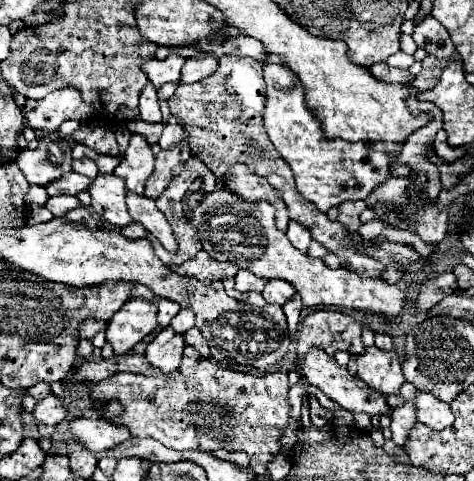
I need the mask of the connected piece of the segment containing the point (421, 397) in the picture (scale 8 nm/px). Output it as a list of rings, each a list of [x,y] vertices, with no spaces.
[[[417,391],[415,399],[417,399],[417,419],[421,423],[425,423],[437,431],[443,427],[449,427],[453,423],[453,413],[451,413],[449,405],[439,401],[435,395]]]

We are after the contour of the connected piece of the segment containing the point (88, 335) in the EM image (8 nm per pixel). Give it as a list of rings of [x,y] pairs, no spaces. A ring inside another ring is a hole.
[[[87,319],[81,323],[81,329],[79,329],[79,339],[93,339],[97,331],[105,329],[105,323],[103,321],[95,321],[95,319]]]

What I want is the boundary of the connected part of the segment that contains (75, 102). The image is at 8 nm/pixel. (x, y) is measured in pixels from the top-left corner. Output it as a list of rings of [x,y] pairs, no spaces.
[[[65,87],[63,91],[53,91],[41,101],[27,99],[25,113],[31,129],[57,131],[59,125],[67,119],[85,121],[91,117],[91,107],[87,107],[79,95],[79,91]]]

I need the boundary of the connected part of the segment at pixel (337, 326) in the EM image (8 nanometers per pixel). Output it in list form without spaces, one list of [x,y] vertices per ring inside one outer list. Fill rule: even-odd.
[[[329,309],[313,311],[303,319],[297,343],[299,359],[303,359],[311,347],[319,347],[327,351],[327,355],[335,355],[335,351],[359,355],[365,351],[361,341],[361,325],[351,315]]]

